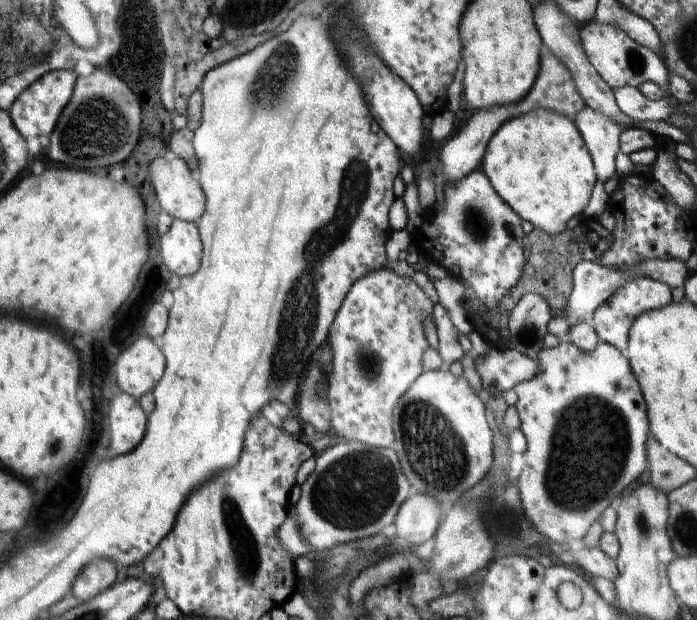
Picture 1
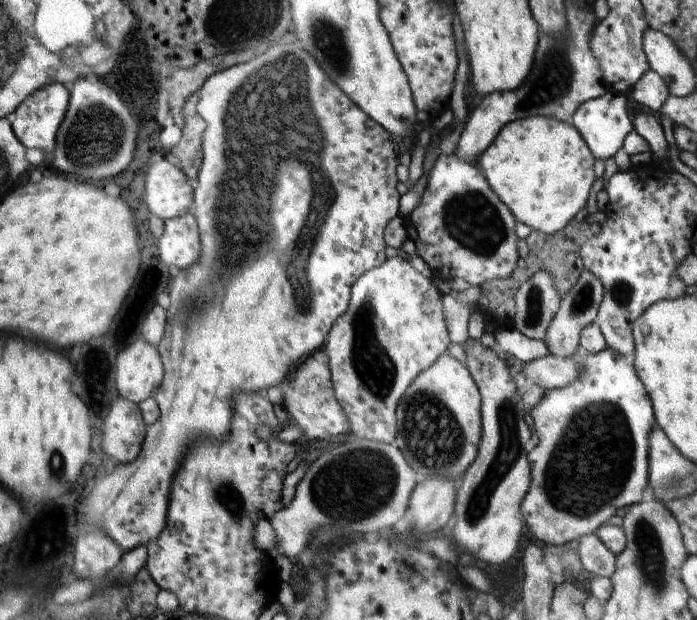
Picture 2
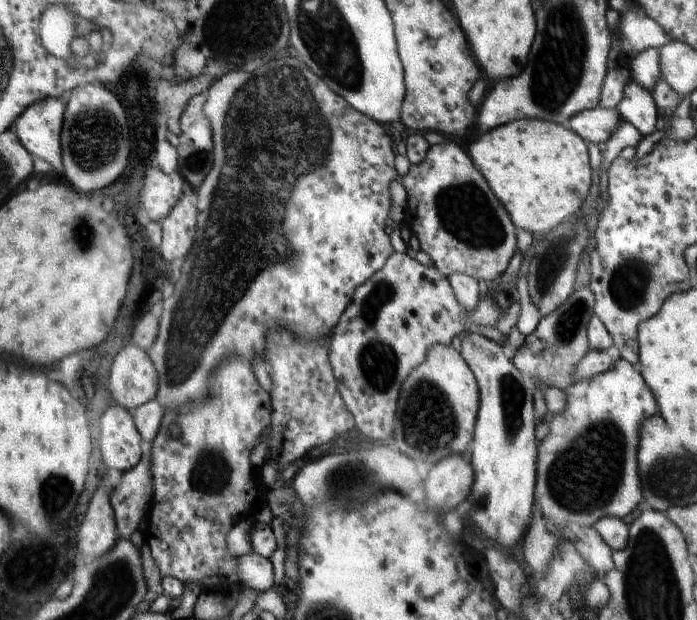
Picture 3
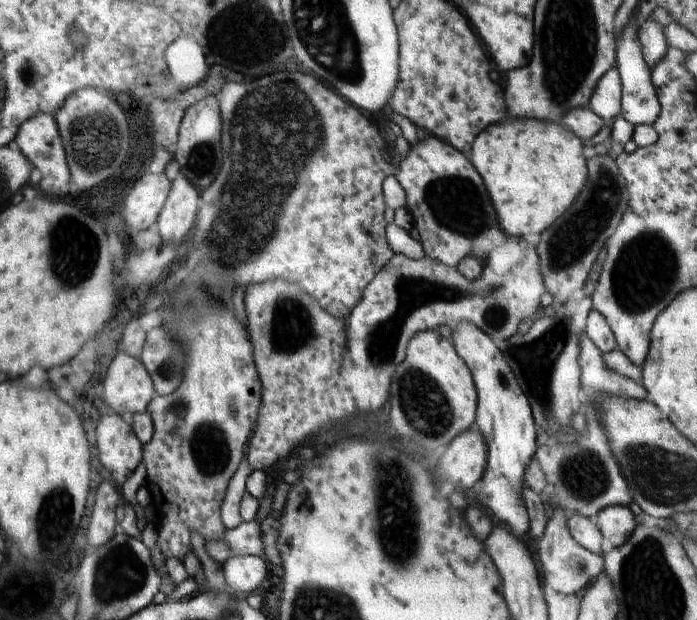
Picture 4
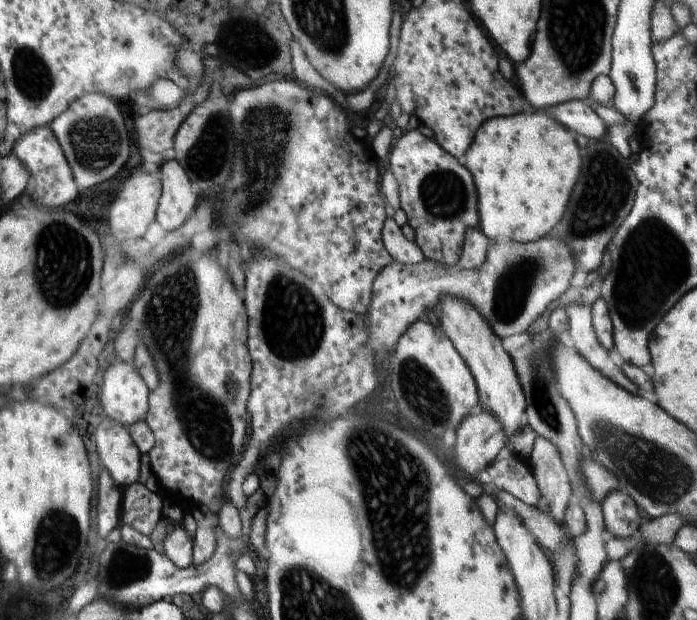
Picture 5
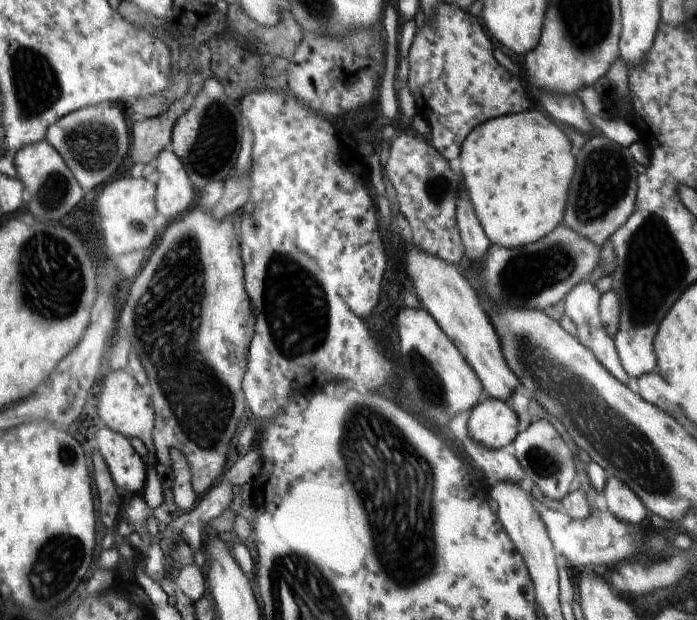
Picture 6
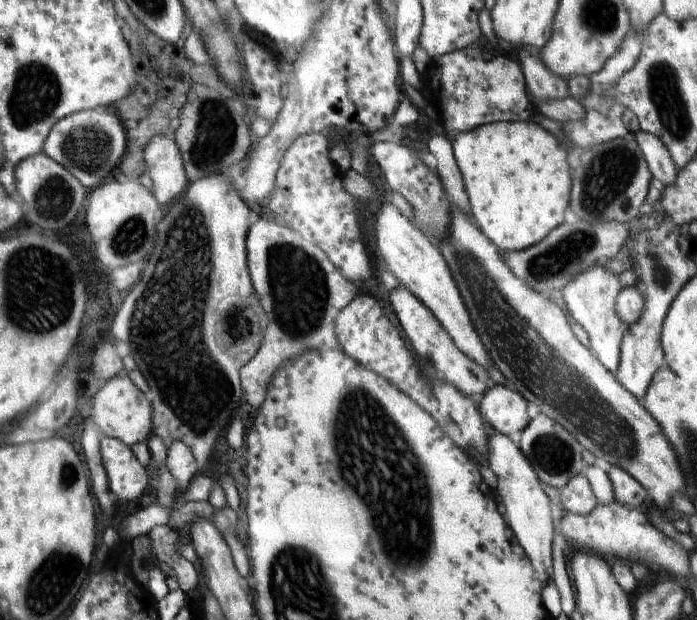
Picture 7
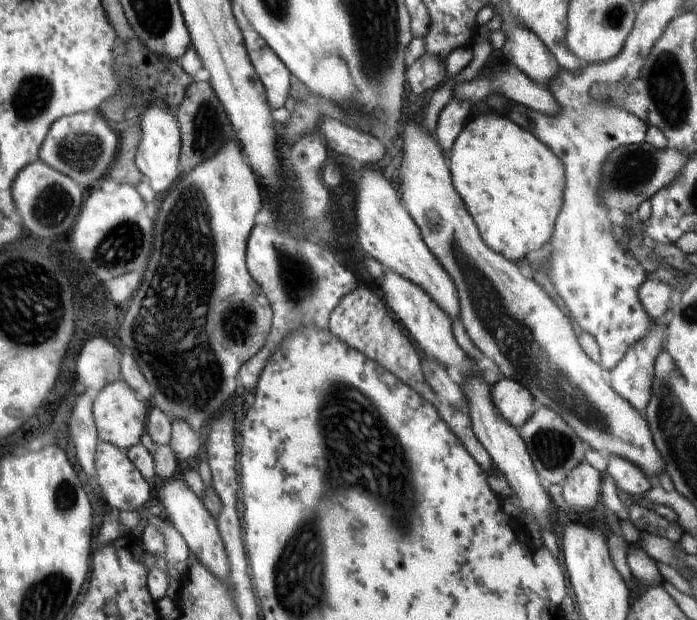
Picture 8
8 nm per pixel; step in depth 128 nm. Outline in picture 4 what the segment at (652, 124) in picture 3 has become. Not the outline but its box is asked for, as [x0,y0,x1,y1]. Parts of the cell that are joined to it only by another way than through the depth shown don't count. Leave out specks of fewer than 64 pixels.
[615,16,660,126]

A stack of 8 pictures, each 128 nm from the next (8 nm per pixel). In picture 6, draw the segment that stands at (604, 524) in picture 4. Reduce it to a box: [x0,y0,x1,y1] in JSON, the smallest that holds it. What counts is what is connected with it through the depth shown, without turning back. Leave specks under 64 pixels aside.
[602,476,649,526]

